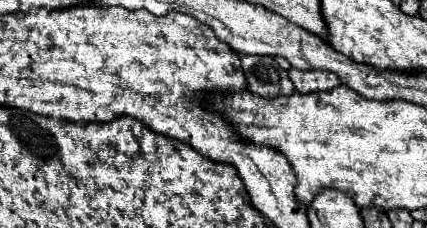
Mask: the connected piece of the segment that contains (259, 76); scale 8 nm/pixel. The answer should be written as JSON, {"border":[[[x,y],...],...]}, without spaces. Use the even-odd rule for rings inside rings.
{"border":[[[243,55],[241,67],[249,83],[247,89],[259,97],[281,97],[295,91],[287,71],[267,55]]]}

